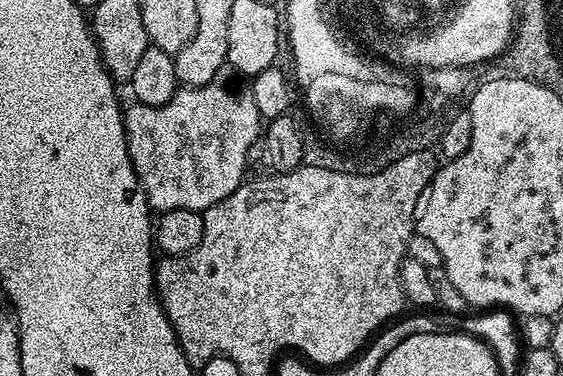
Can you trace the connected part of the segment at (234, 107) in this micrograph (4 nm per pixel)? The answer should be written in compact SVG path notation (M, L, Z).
M216 78L211 83L201 85L199 88L180 87L173 94L173 98L169 98L169 102L165 102L161 106L149 106L148 104L135 102L132 103L131 109L128 107L124 111L123 129L127 135L129 158L133 162L133 170L137 174L139 184L143 187L143 193L147 196L147 203L156 213L162 214L169 210L181 210L182 208L204 213L209 206L221 202L221 198L229 198L229 194L233 194L233 190L237 190L240 184L244 183L245 175L243 176L243 171L248 171L249 168L247 162L249 146L261 136L261 117L250 91L246 87L235 89L229 81L223 79Z

